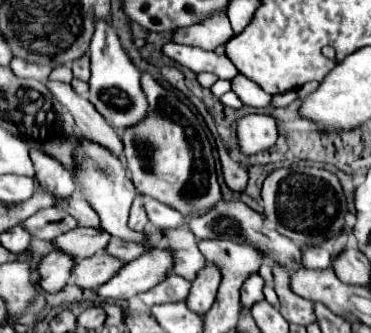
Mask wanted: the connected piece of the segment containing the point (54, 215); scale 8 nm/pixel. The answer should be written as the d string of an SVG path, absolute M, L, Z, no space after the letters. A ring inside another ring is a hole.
M53 207L53 209L41 209L27 221L23 221L23 227L39 239L53 239L61 233L67 233L69 229L77 227L77 219L69 215L67 211Z

